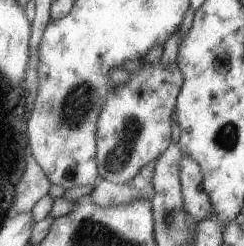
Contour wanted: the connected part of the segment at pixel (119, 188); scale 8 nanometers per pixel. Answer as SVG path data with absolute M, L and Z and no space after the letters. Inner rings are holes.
M155 162L144 165L131 181L116 184L102 180L92 190L88 198L97 205L115 207L127 205L135 200L149 200L154 196Z

